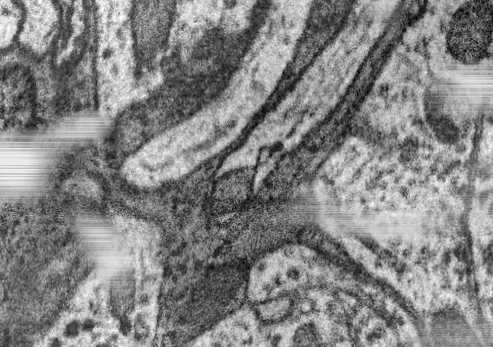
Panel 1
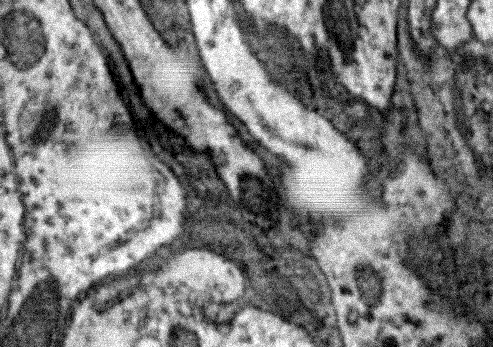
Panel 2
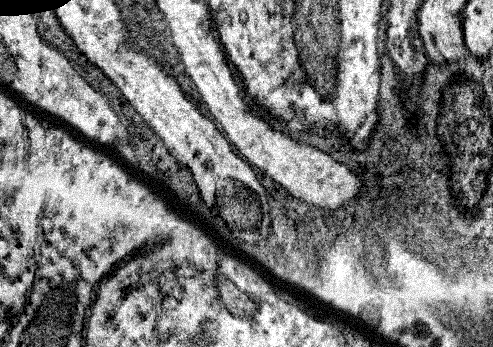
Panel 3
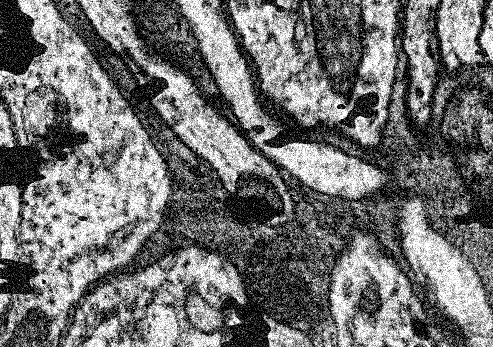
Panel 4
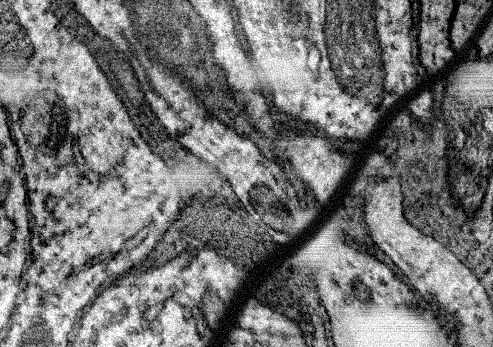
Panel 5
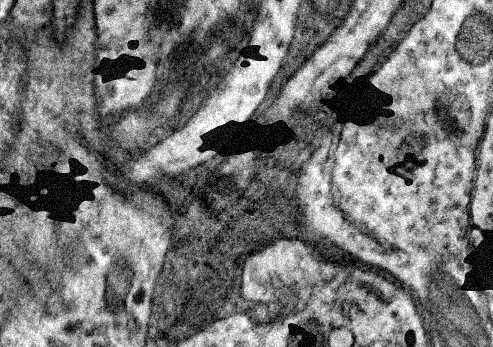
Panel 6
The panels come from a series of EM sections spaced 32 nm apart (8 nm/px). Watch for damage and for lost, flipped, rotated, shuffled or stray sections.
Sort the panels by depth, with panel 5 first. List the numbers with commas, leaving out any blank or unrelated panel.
5, 4, 3, 1, 2, 6

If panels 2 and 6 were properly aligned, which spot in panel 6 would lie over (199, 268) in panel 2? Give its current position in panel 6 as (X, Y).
(287, 260)

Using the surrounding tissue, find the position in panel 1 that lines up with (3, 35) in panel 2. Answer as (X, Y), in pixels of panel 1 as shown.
(490, 32)

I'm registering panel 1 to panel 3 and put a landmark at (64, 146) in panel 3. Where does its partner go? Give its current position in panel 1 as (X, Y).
(437, 163)

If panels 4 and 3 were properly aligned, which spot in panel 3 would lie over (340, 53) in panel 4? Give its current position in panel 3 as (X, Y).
(322, 68)

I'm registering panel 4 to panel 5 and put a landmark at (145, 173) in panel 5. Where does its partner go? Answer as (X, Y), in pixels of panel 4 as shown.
(137, 166)

